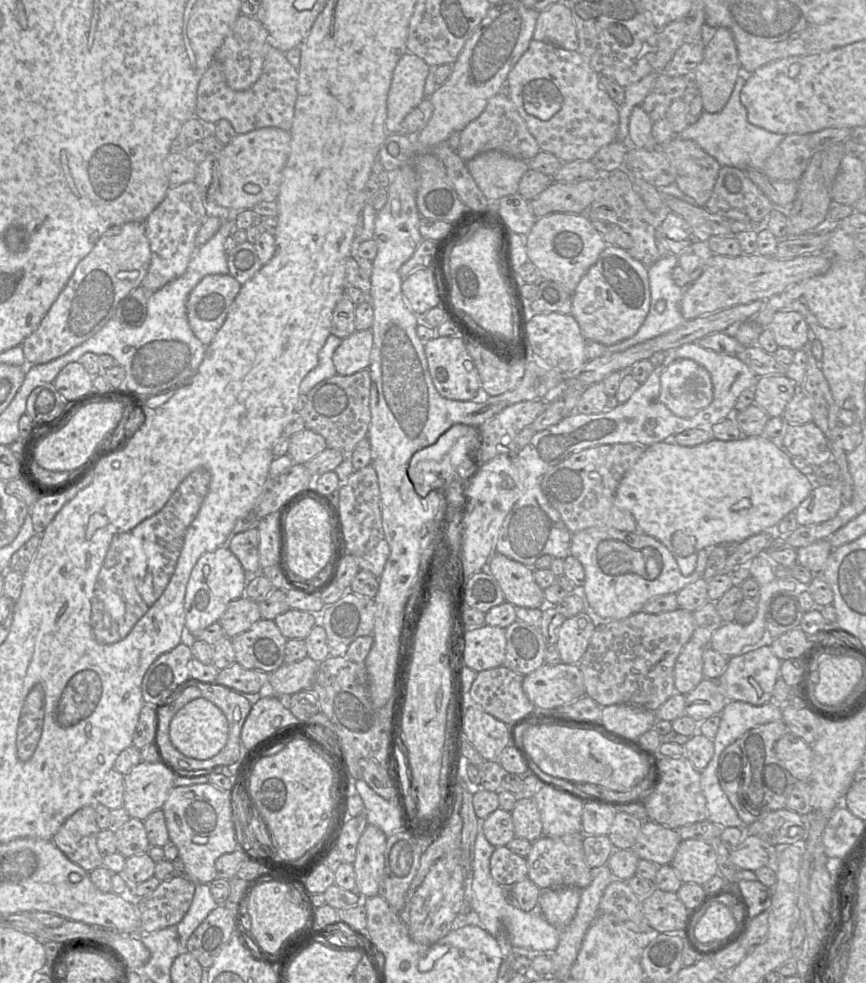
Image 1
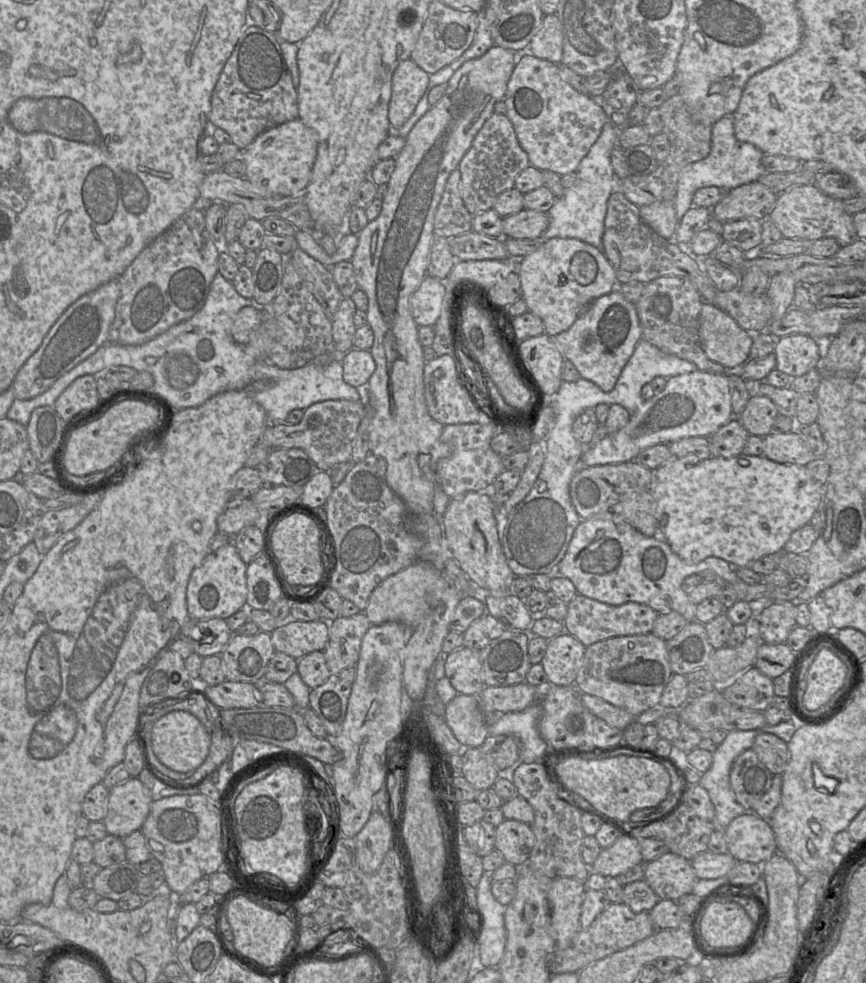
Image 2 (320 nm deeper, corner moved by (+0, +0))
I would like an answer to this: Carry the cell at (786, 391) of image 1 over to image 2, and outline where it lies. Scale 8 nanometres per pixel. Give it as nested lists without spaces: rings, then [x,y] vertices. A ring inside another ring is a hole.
[[[762,394],[750,396],[741,414],[739,421],[750,435],[765,437],[779,415],[773,401]]]

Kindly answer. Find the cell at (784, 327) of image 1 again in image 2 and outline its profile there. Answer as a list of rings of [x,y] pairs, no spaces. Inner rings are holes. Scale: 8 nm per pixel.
[[[804,334],[776,338],[774,354],[776,369],[792,378],[802,376],[812,369],[819,369],[821,363],[818,343]]]

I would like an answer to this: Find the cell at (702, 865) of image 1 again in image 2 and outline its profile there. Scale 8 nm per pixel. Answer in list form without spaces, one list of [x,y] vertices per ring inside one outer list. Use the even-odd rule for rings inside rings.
[[[673,852],[644,863],[644,880],[659,899],[676,901],[692,893],[697,879],[691,861]]]

